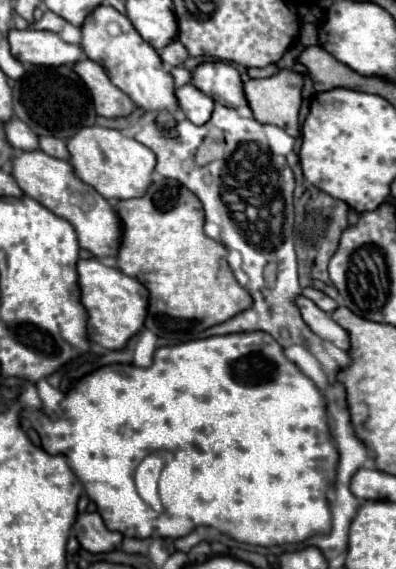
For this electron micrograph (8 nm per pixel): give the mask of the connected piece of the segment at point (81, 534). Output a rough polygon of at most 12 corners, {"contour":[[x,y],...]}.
{"contour":[[82,513],[74,535],[90,553],[120,547],[112,533],[100,513]]}

